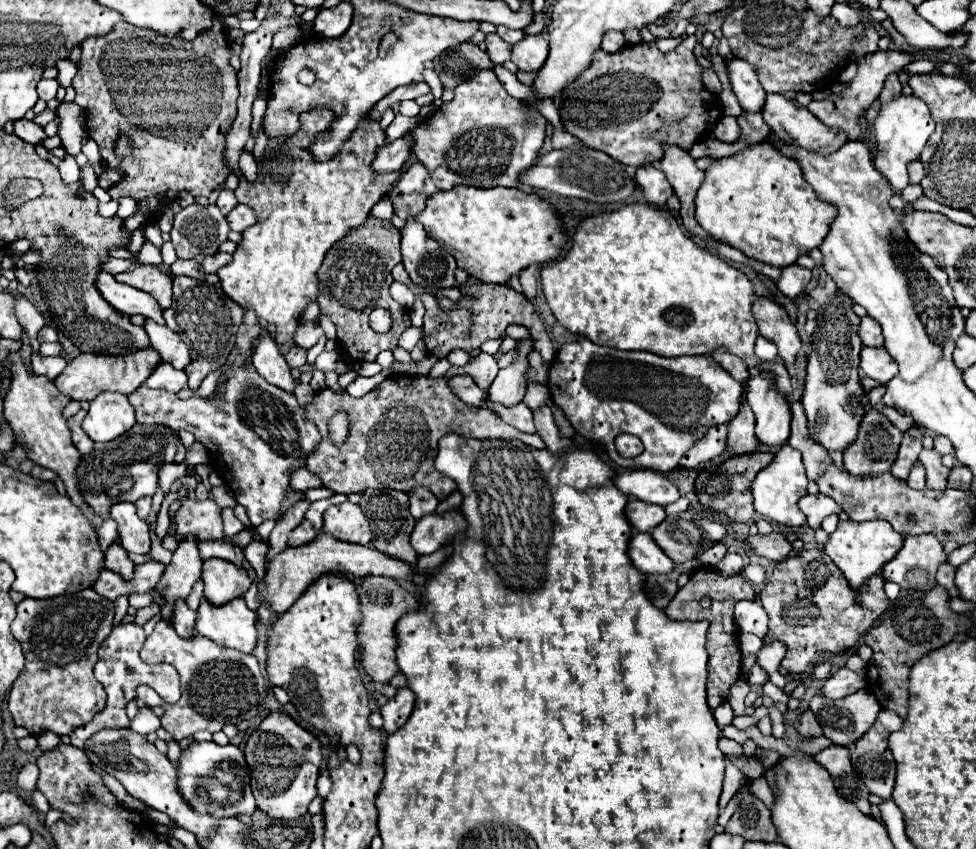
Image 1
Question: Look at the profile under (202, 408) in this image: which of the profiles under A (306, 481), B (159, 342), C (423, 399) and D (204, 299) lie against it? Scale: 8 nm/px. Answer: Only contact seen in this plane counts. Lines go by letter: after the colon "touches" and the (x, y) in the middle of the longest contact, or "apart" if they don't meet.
A: touches (291, 476)
B: apart
C: touches (318, 430)
D: touches (239, 327)

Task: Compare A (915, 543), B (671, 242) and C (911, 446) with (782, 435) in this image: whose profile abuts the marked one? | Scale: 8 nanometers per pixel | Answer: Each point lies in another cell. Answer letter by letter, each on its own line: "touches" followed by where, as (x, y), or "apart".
A: apart
B: touches (783, 399)
C: apart

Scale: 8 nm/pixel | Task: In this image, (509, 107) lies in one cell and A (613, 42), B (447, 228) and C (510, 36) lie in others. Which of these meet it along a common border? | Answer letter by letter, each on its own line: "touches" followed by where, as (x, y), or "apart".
A: apart
B: touches (479, 187)
C: apart

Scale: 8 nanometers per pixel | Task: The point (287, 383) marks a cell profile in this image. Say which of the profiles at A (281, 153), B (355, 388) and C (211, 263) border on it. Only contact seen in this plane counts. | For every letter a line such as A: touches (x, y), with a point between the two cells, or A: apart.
A: touches (278, 347)
B: apart
C: apart

